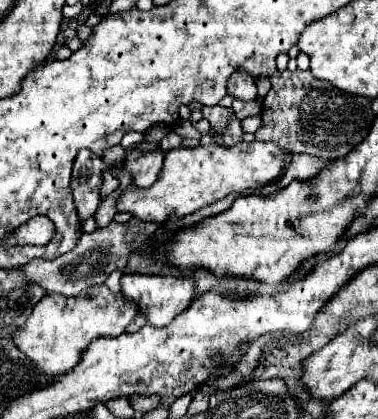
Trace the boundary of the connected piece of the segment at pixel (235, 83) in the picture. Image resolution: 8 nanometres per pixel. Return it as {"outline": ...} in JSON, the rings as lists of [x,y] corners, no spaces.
{"outline":[[[233,72],[233,76],[229,78],[229,84],[227,84],[227,92],[233,98],[241,98],[241,100],[257,98],[255,76],[249,76],[247,72]]]}

